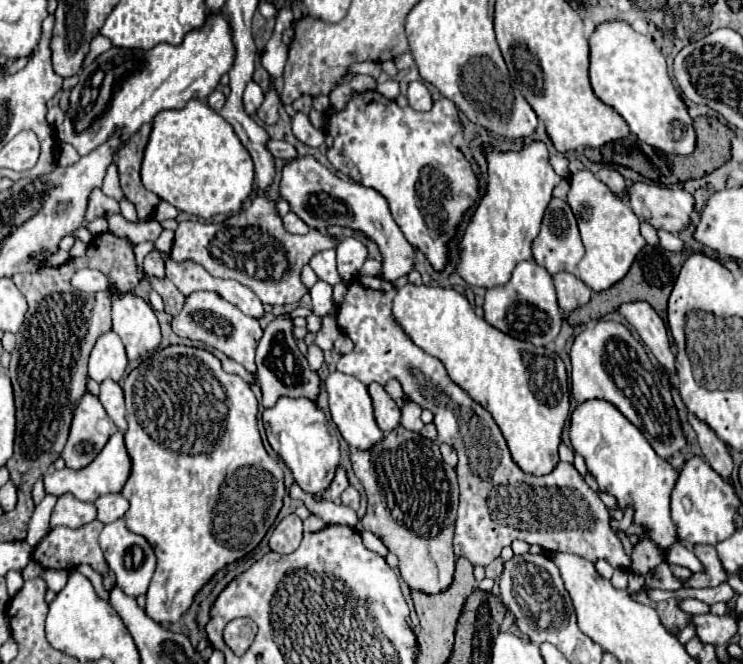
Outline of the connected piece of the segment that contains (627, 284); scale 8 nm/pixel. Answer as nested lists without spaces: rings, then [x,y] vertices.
[[[645,245],[639,251],[639,255],[637,255],[635,263],[631,265],[629,273],[621,281],[617,281],[613,287],[609,287],[607,291],[593,293],[591,301],[585,307],[577,307],[577,311],[573,311],[569,315],[569,323],[571,325],[579,325],[579,323],[585,323],[589,319],[599,319],[601,315],[615,311],[621,303],[625,303],[625,301],[637,301],[637,299],[649,301],[655,307],[655,311],[659,313],[659,317],[667,319],[667,299],[669,299],[669,293],[673,289],[673,283],[675,283],[679,271],[681,271],[681,265],[683,265],[685,259],[687,259],[685,253],[671,253],[671,251],[663,249],[663,247]]]

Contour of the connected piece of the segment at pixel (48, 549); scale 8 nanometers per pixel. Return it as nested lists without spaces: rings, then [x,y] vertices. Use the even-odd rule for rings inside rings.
[[[91,521],[91,523],[87,523],[87,525],[83,525],[83,527],[79,527],[79,529],[71,529],[71,527],[55,527],[53,531],[49,531],[49,535],[37,545],[37,549],[35,549],[35,555],[33,555],[33,559],[35,561],[41,561],[41,565],[45,565],[45,567],[49,567],[49,569],[67,569],[67,567],[77,567],[77,565],[81,565],[81,563],[89,563],[95,571],[99,571],[101,575],[103,575],[103,585],[105,585],[105,589],[109,589],[111,585],[113,585],[113,571],[109,571],[109,567],[107,567],[107,563],[105,563],[105,557],[103,557],[103,551],[101,551],[101,547],[99,547],[99,543],[97,543],[97,539],[99,539],[99,533],[101,533],[101,529],[103,529],[103,523],[101,521]]]

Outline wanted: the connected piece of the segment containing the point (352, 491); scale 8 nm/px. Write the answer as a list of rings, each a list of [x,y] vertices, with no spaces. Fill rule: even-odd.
[[[347,487],[343,493],[341,493],[341,501],[343,501],[343,505],[347,505],[347,507],[351,507],[351,509],[359,509],[359,493],[357,493],[357,489],[355,487]]]

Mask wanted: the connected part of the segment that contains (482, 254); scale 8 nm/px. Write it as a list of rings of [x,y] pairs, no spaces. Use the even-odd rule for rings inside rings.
[[[531,141],[519,151],[499,151],[483,143],[487,155],[487,187],[475,207],[465,233],[459,241],[457,273],[473,287],[505,285],[519,261],[531,259],[531,241],[539,233],[543,213],[551,201],[551,193],[559,183],[551,163],[549,149],[543,141]]]

